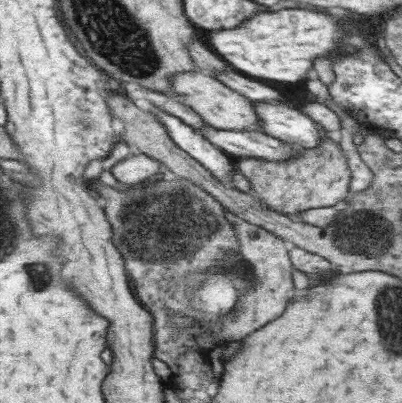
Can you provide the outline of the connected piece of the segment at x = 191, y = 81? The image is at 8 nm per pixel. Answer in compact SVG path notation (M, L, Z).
M198 69L193 72L173 74L172 83L174 92L182 102L199 113L207 124L219 130L261 131L261 117L257 115L255 102L221 82L221 79Z

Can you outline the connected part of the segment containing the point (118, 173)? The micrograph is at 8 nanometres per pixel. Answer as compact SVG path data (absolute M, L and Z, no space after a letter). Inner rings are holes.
M145 153L133 155L128 159L119 160L111 172L119 184L139 184L143 180L151 180L164 173L163 164Z

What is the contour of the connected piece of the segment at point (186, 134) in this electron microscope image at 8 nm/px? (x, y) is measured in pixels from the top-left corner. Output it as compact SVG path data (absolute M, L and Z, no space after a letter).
M151 104L150 110L167 126L167 132L177 146L205 165L217 179L231 183L235 171L229 154L207 140L203 133L185 124L181 118L163 111L157 105Z

